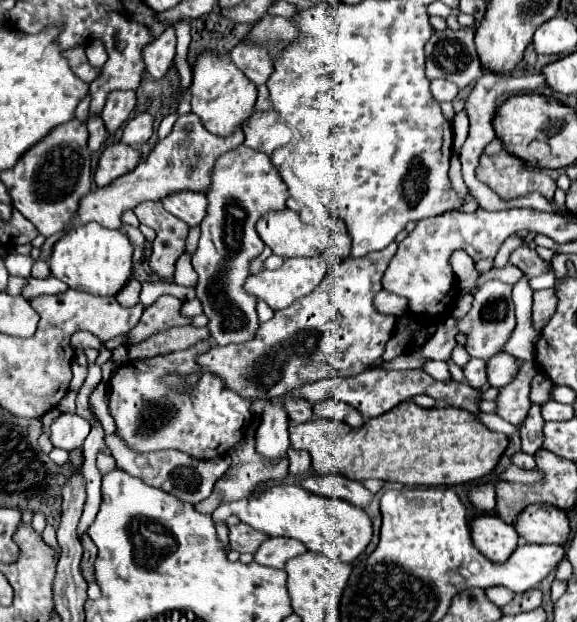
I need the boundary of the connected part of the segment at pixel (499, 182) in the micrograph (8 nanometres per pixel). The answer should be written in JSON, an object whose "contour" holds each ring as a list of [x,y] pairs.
{"contour":[[[494,138],[482,152],[480,156],[480,164],[476,168],[476,176],[478,180],[482,180],[486,186],[490,186],[498,196],[502,198],[518,198],[518,196],[524,196],[528,192],[540,192],[542,196],[546,198],[552,198],[554,192],[556,192],[556,182],[542,170],[542,168],[534,168],[534,166],[528,166],[526,162],[518,160],[514,154],[510,154],[502,140]]]}

